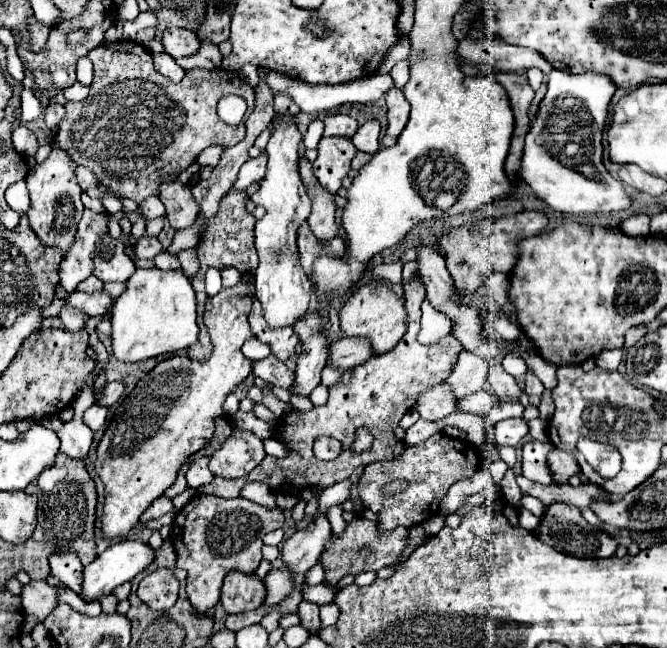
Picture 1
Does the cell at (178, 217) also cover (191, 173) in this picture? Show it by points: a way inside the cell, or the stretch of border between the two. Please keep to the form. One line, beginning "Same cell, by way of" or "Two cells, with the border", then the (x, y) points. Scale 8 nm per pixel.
Two cells, with the border (177, 181), (181, 182), (184, 186), (191, 187)

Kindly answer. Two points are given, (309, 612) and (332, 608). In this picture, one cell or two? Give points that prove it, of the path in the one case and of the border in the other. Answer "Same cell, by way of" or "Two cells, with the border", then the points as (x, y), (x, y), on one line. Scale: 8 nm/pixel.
Two cells, with the border (312, 634), (313, 631), (316, 631), (321, 626), (319, 605)

